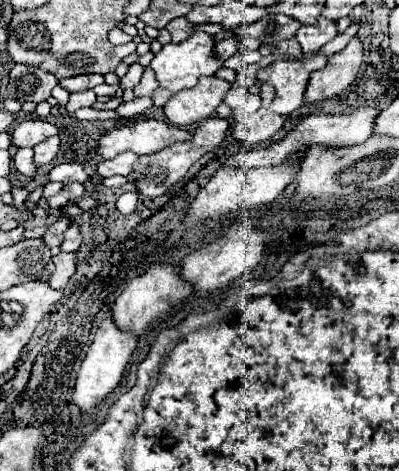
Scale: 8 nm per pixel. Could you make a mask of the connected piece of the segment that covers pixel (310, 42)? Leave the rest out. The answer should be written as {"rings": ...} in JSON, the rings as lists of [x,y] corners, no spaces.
{"rings":[[[319,16],[317,24],[301,26],[295,36],[297,36],[303,52],[317,52],[323,44],[327,44],[329,40],[333,40],[337,36],[337,24]]]}

